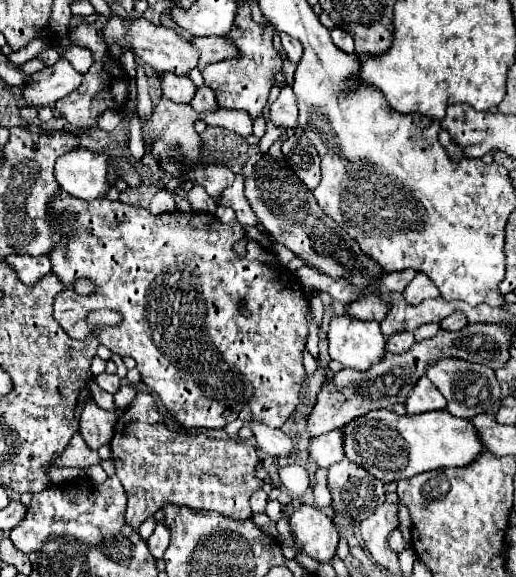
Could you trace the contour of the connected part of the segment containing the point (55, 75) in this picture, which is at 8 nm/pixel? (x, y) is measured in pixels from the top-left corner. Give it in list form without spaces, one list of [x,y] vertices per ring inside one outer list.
[[[60,58],[50,68],[36,72],[34,78],[36,78],[34,88],[24,86],[22,96],[28,102],[28,106],[40,108],[40,106],[52,106],[56,100],[76,90],[84,76],[76,72],[66,58]]]

